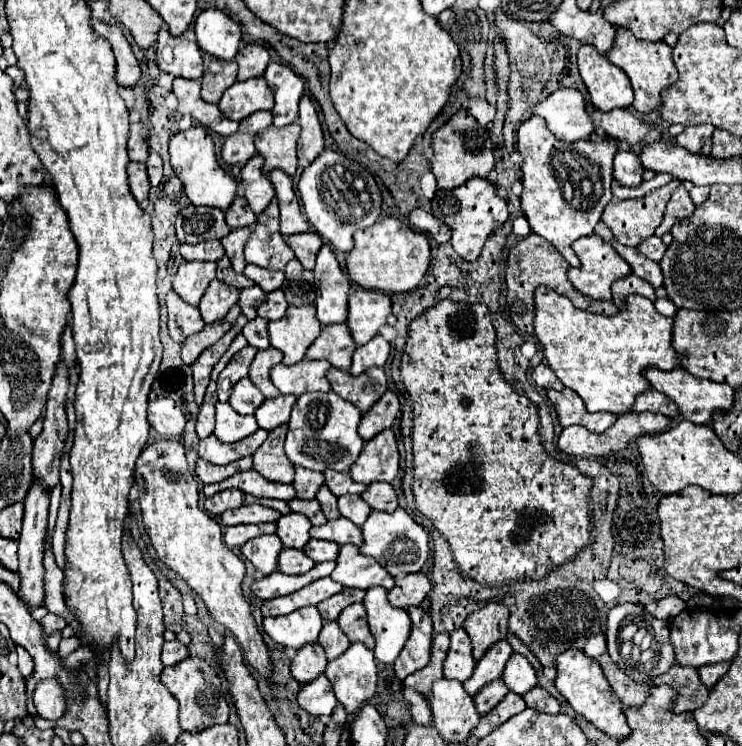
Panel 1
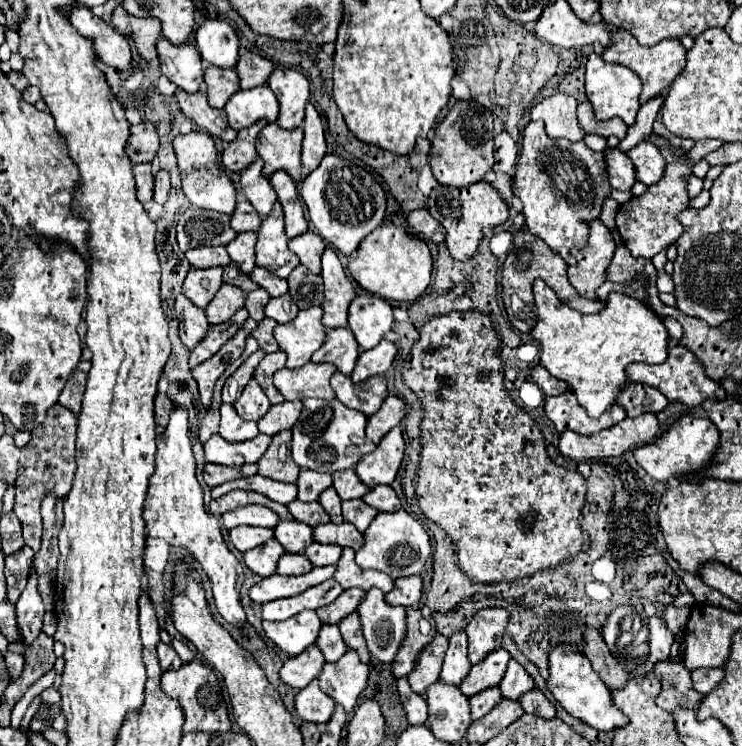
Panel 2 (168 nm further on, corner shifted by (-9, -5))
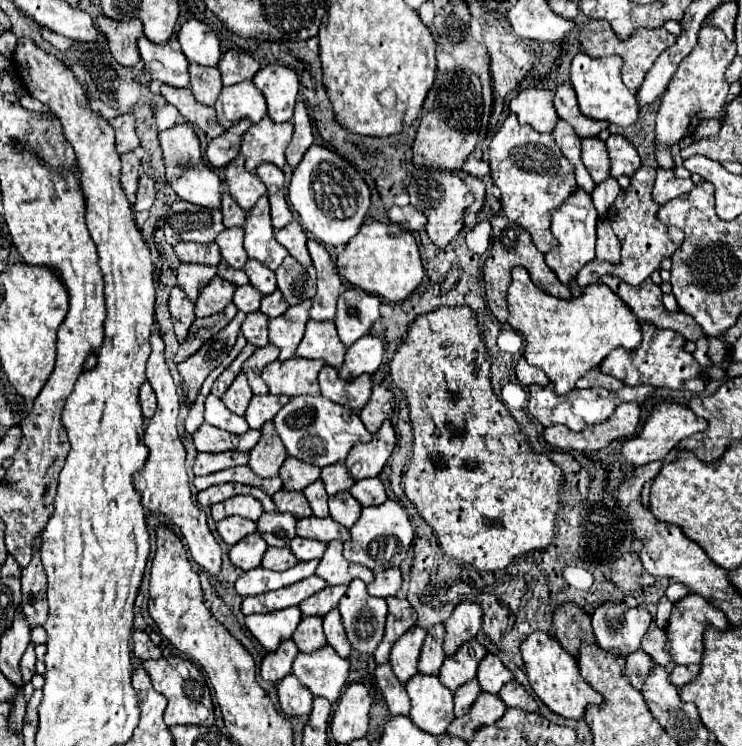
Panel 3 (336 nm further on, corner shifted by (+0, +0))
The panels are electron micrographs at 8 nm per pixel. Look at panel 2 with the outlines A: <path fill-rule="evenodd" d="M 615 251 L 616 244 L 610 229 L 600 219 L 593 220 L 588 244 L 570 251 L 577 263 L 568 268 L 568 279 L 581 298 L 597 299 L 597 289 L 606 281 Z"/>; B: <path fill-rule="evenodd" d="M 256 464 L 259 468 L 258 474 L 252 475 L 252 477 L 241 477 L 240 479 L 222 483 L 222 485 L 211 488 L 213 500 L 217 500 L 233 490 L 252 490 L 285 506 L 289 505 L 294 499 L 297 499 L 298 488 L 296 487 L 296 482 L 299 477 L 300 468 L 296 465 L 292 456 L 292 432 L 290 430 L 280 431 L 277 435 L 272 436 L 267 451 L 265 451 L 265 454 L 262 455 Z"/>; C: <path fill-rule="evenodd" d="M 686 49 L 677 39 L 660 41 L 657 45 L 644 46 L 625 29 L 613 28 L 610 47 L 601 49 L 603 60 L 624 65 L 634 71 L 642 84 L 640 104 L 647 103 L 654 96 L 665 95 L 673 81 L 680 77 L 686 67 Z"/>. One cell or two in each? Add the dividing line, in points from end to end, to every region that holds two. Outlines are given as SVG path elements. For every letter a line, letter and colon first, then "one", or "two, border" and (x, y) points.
A: one
B: two, border (258, 474), (277, 480), (295, 484)
C: one

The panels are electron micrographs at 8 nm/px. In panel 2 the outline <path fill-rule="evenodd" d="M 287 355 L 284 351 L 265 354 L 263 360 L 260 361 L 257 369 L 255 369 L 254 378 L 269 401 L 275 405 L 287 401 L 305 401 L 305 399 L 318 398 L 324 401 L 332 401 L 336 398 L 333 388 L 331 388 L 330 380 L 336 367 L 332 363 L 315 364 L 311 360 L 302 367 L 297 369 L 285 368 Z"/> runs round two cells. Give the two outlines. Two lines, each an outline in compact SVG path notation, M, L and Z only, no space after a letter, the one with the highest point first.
M284 351L268 353L265 354L265 357L260 361L257 369L255 369L255 381L259 383L259 386L273 405L285 401L283 394L281 394L279 390L275 388L275 384L273 384L273 375L276 371L279 371L279 369L285 368L286 360L287 355Z
M310 360L297 369L279 369L273 375L273 384L287 401L310 398L332 401L336 396L330 380L335 370L332 363L315 364Z

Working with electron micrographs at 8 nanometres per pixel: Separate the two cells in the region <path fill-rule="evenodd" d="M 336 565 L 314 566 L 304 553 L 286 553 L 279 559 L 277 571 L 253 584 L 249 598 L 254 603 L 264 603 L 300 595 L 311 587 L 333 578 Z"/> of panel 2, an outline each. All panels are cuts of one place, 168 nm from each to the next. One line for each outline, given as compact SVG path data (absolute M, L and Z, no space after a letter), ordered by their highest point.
M286 553L279 559L277 574L281 576L295 577L305 575L313 569L314 565L307 559L304 553Z
M324 565L324 567L314 566L309 573L295 577L281 576L276 572L271 577L264 577L259 583L253 584L249 590L249 598L263 606L264 603L277 599L300 595L303 591L308 591L311 587L333 578L335 571L337 571L336 565Z

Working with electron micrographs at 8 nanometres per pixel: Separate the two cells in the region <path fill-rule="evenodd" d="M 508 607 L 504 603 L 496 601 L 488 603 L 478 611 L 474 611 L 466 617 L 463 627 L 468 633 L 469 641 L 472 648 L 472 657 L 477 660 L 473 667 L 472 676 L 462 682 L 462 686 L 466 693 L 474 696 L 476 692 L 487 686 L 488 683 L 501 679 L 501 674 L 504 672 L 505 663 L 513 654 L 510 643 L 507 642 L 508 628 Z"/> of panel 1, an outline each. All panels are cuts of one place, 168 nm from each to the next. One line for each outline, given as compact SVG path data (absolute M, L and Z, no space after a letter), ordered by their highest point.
M496 601L488 603L478 611L466 617L463 627L468 633L472 648L472 657L478 661L492 643L505 640L508 628L508 607Z
M499 640L492 643L488 650L485 650L483 658L479 658L473 667L472 676L462 682L466 693L474 696L476 692L487 686L488 683L501 679L505 663L512 656L513 650L507 640Z

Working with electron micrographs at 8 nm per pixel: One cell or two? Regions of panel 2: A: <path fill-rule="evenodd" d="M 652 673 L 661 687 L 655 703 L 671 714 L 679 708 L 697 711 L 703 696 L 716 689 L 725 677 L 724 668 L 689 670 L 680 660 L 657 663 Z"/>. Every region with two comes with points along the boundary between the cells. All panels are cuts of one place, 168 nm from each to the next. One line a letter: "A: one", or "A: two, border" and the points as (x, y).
A: two, border (692, 670), (690, 673), (692, 686), (703, 695)

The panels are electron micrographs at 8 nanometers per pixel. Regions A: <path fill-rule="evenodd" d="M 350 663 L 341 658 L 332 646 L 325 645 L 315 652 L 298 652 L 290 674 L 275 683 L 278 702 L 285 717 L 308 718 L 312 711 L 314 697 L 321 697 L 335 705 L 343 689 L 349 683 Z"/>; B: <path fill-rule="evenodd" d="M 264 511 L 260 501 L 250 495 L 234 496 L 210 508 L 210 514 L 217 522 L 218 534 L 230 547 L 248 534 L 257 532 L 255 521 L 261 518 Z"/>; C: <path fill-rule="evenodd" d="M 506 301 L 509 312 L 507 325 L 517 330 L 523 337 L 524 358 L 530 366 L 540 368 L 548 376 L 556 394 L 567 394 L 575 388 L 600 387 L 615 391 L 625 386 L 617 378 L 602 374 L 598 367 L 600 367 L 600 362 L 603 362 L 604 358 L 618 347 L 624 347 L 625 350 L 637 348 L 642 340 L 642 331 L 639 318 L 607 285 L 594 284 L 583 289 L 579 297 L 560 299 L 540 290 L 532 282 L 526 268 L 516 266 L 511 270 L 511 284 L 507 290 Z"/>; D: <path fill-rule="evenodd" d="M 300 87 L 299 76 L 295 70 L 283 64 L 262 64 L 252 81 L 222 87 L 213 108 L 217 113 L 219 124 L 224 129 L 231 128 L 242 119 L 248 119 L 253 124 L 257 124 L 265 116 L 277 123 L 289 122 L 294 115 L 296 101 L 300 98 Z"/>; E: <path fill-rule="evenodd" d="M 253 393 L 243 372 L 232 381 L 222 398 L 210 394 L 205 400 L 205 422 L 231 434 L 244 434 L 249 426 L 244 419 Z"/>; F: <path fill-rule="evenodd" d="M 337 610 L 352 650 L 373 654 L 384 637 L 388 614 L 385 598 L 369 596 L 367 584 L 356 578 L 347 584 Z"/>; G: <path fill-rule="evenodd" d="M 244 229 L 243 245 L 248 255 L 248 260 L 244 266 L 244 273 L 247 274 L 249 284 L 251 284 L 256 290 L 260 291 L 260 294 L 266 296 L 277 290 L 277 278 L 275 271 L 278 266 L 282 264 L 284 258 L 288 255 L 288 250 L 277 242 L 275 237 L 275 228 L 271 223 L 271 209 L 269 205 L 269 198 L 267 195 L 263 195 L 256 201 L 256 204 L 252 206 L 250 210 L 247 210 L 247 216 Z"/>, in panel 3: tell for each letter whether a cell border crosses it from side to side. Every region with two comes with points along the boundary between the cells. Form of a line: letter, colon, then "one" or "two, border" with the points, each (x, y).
A: two, border (290, 673), (303, 684), (315, 696)
B: two, border (254, 521), (239, 515), (229, 515), (217, 522)
C: two, border (597, 368), (592, 368), (585, 373), (575, 383), (575, 387)
D: two, border (252, 81), (265, 100), (267, 115)
E: two, border (222, 398), (223, 403), (231, 411), (243, 417)
F: one
G: two, border (248, 259), (253, 258), (274, 271)

